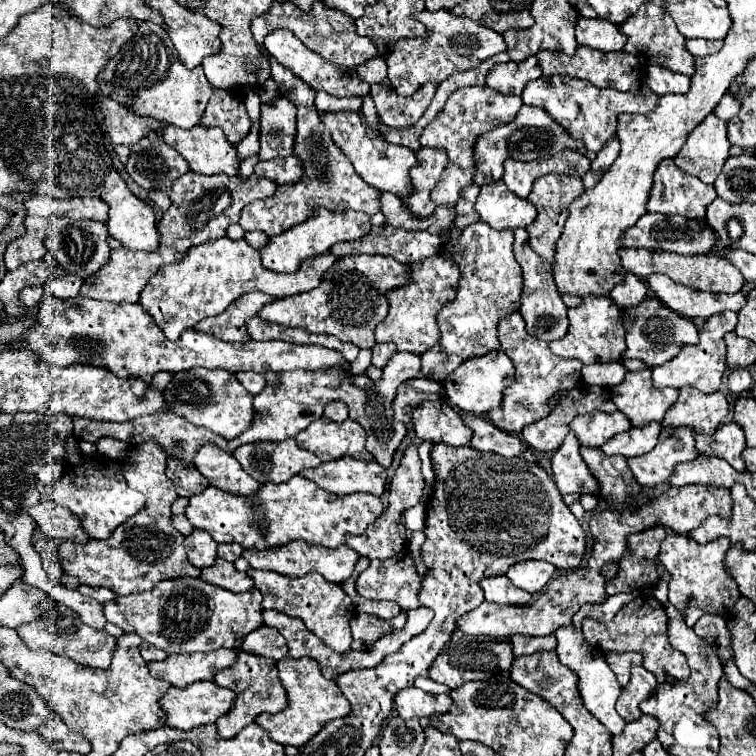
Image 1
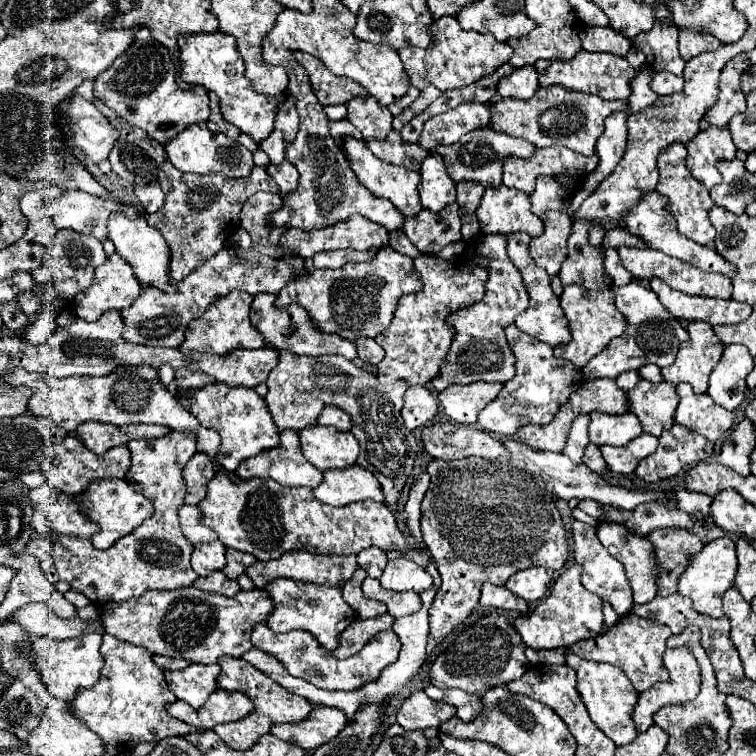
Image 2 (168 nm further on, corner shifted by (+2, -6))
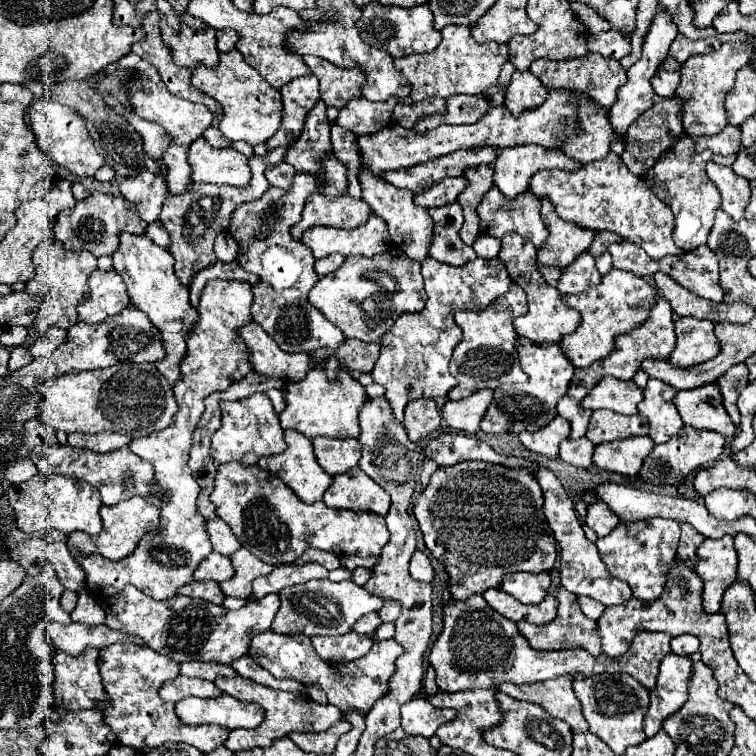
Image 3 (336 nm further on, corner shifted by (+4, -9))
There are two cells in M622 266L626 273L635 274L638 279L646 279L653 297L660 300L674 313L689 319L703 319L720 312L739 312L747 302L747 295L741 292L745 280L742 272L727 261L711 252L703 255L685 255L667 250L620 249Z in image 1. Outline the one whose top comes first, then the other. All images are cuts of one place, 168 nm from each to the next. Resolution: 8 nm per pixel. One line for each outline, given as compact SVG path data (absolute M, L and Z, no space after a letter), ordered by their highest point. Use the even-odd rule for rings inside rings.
M622 247L620 258L626 273L635 274L641 280L647 279L650 274L660 273L669 276L678 284L689 286L695 290L727 294L741 292L742 286L745 284L742 272L732 262L727 261L727 258L719 257L714 252L703 255L685 255L667 250Z
M660 273L650 274L646 280L653 297L674 313L689 319L707 321L707 318L726 310L739 312L747 302L747 295L742 292L727 294L695 290Z

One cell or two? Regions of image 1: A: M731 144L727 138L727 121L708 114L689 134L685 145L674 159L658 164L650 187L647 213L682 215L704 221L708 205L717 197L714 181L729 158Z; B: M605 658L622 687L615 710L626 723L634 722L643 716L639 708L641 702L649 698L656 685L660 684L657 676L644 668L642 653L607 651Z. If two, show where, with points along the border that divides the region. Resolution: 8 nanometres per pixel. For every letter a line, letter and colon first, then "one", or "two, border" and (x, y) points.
A: two, border (674, 159), (673, 161), (684, 172), (713, 185)
B: two, border (642, 665), (636, 664), (630, 670), (629, 679), (622, 687)

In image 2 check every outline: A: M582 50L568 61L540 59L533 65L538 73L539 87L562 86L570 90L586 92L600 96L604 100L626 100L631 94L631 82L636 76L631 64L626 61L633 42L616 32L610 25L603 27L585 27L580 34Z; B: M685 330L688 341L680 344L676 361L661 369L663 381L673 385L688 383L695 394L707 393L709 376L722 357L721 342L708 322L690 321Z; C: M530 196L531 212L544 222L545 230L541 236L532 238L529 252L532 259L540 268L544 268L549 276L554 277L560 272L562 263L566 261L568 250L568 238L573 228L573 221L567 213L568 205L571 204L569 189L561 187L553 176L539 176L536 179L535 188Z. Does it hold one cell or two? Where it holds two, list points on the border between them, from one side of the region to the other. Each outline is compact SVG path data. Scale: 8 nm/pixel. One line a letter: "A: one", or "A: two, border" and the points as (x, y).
A: two, border (582, 49), (614, 53), (625, 57)
B: one
C: one

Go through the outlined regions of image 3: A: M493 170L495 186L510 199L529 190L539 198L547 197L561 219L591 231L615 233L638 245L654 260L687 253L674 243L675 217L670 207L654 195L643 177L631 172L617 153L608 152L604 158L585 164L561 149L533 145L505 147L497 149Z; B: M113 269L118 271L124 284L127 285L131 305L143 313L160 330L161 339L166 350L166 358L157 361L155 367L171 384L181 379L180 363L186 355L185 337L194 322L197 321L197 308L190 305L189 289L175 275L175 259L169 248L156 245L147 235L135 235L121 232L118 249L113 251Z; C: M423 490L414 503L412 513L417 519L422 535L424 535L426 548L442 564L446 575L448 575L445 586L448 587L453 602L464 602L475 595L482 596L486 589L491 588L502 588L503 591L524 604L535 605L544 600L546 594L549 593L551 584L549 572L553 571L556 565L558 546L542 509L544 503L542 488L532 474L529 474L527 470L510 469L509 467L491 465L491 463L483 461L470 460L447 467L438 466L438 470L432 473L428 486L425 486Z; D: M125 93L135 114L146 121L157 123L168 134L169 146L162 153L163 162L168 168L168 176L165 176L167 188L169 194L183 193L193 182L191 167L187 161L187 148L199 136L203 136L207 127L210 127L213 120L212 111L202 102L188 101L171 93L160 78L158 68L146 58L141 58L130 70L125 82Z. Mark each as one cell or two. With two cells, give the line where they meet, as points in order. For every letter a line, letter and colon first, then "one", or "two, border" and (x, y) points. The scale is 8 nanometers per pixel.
A: two, border (584, 164), (574, 170), (562, 170), (554, 167), (540, 170), (530, 180), (529, 189)
B: one
C: two, border (548, 573), (508, 572), (501, 580), (501, 587)
D: one

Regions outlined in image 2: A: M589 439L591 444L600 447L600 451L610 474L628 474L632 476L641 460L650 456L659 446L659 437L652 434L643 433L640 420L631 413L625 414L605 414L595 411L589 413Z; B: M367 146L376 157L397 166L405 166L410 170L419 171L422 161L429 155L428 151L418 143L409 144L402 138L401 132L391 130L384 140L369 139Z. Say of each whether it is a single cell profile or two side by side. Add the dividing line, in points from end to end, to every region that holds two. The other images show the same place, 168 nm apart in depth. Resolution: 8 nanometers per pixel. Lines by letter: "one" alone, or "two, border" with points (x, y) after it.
A: two, border (643, 433), (624, 445), (605, 444), (600, 447)
B: one

